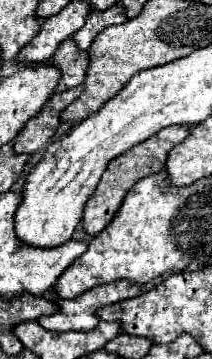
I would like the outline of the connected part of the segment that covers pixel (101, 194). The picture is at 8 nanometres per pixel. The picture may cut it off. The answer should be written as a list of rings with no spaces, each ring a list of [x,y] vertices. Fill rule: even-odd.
[[[170,126],[170,128],[164,128],[162,132],[156,132],[156,134],[150,136],[148,140],[136,144],[134,148],[126,150],[122,156],[116,156],[116,158],[108,164],[108,168],[106,168],[104,176],[100,178],[94,194],[92,194],[90,200],[86,202],[84,218],[82,218],[84,232],[86,232],[88,236],[100,234],[100,232],[104,230],[104,226],[106,226],[106,224],[112,220],[112,216],[116,214],[116,210],[118,210],[124,194],[130,190],[130,186],[134,186],[134,184],[136,184],[140,178],[144,178],[144,176],[150,176],[150,174],[154,174],[154,172],[164,170],[164,162],[166,162],[166,156],[168,156],[168,152],[170,152],[170,148],[176,146],[178,142],[182,142],[182,140],[186,138],[186,134],[188,134],[188,128],[186,128],[186,126]]]

